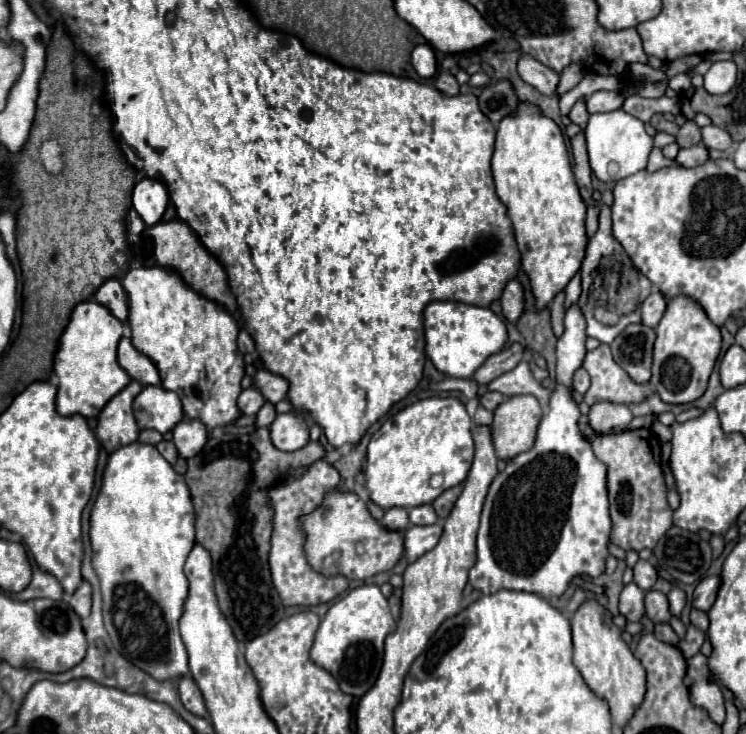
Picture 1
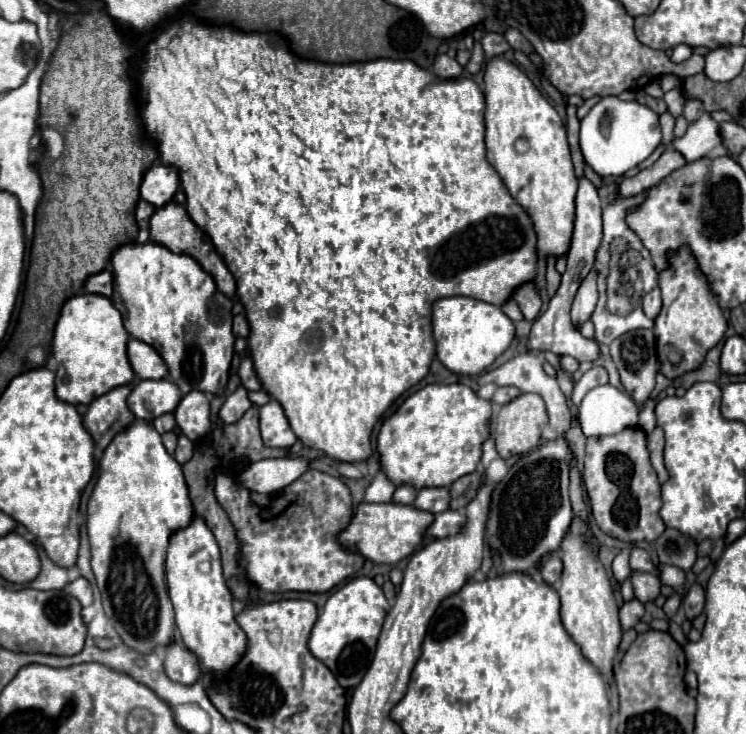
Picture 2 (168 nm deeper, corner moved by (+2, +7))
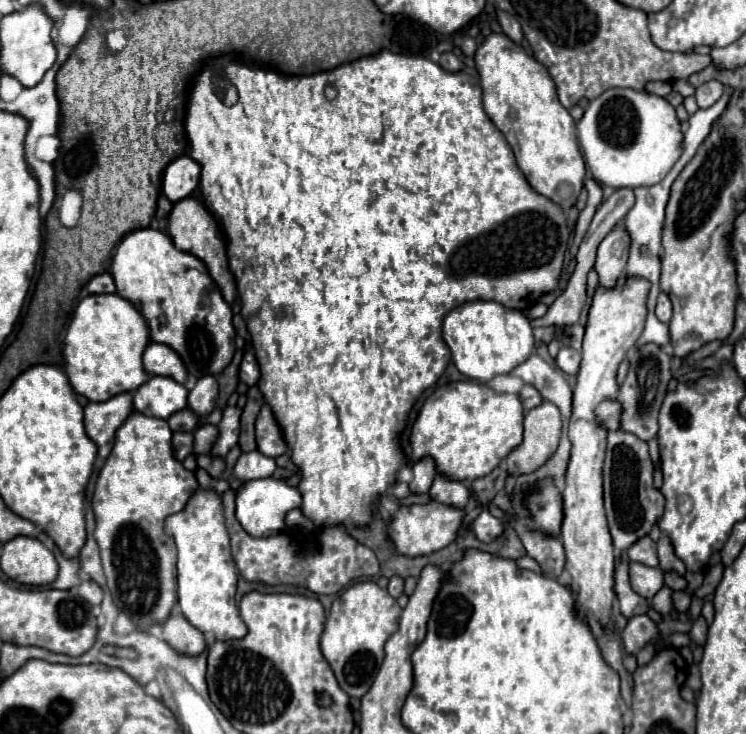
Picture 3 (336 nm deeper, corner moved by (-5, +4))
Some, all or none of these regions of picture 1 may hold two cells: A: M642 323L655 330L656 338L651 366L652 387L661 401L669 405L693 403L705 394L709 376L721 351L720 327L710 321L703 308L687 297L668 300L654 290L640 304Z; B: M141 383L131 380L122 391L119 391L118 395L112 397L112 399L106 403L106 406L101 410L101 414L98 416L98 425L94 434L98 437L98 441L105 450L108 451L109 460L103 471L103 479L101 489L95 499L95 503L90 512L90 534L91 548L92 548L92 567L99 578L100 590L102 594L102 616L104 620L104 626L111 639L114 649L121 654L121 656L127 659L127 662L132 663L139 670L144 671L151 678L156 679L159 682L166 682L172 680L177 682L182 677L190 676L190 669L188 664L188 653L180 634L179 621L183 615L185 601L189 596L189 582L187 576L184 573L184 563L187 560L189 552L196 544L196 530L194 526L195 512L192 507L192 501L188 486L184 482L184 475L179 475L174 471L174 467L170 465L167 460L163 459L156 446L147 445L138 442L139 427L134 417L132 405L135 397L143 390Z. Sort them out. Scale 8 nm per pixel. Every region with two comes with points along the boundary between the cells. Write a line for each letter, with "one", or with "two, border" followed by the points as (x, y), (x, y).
A: two, border (668, 300), (660, 320), (653, 327)
B: two, border (137, 442), (130, 442), (119, 446), (110, 454)

